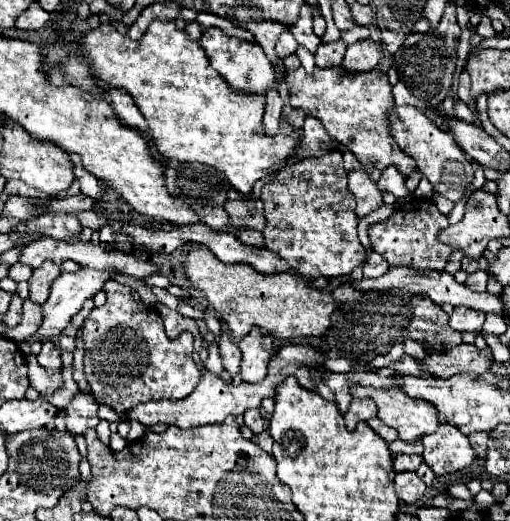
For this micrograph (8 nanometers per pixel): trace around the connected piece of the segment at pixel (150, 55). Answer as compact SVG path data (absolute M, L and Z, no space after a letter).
M158 21L150 23L150 29L144 33L140 41L132 41L128 35L118 33L112 25L100 25L90 31L82 39L82 53L88 59L98 81L110 87L124 87L130 91L136 107L148 121L152 139L156 149L166 159L178 159L180 163L204 163L218 171L222 171L228 183L242 195L250 195L256 181L276 173L284 167L284 163L294 157L296 147L302 139L302 125L306 113L302 109L292 109L290 113L280 115L278 135L270 137L264 133L262 115L264 115L264 99L256 93L234 91L224 77L212 69L208 57L202 51L198 41L192 41L184 31L176 29L174 21Z

